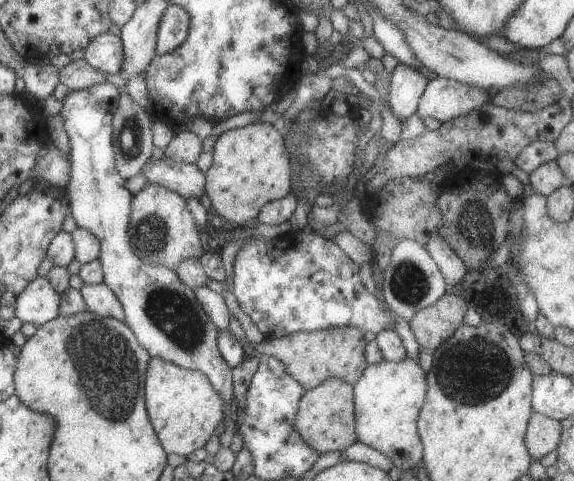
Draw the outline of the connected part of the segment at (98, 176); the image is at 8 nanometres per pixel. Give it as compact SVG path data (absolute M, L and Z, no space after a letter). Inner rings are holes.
M102 82L82 91L69 91L61 101L62 109L59 114L64 121L63 127L68 135L70 147L67 157L70 165L69 181L64 194L68 199L71 216L77 227L86 229L98 239L97 261L102 269L103 283L118 299L124 313L124 322L136 337L138 344L146 349L150 357L158 357L172 365L202 373L212 385L212 389L218 393L222 405L228 404L230 407L233 395L231 368L218 352L216 342L218 333L198 304L194 291L176 276L172 268L162 265L154 267L140 261L134 247L130 245L127 227L130 224L132 196L128 193L128 189L123 188L125 180L114 169L114 149L112 149L112 119L118 99L119 89L110 83Z

